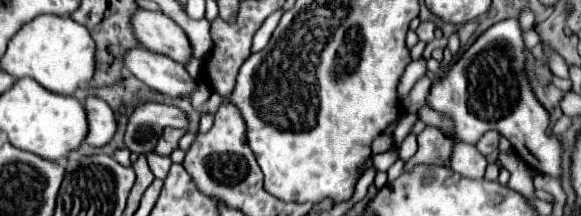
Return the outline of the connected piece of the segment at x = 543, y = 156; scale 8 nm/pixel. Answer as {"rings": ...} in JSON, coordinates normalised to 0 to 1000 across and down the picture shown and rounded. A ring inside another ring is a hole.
{"rings":[[[869,88],[842,125],[769,329],[766,356],[745,384],[735,477],[749,514],[780,542],[783,606],[766,625],[752,588],[735,588],[721,616],[721,699],[697,755],[697,782],[718,755],[745,755],[773,773],[783,662],[797,653],[818,671],[838,606],[855,606],[873,634],[886,708],[921,792],[962,819],[966,801],[966,662],[943,620],[945,523],[921,458],[910,366],[904,347],[904,218],[890,88]]]}

